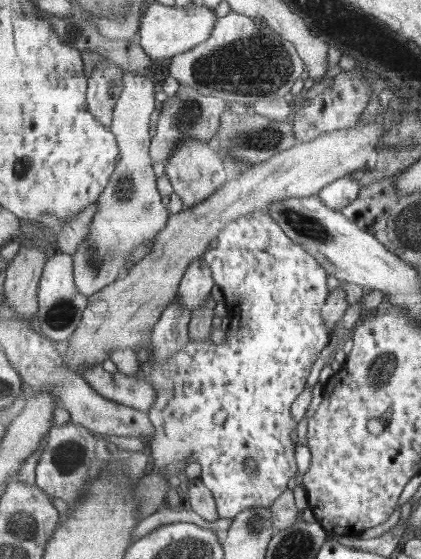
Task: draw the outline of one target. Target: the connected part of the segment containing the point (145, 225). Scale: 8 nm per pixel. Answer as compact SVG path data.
M125 73L125 89L116 104L110 127L119 140L120 159L108 187L97 200L98 213L90 235L72 256L75 260L75 283L88 298L121 277L134 248L155 240L172 215L160 202L162 196L152 169L150 148L154 139L150 137L150 115L156 111L156 89L152 79L148 78L150 76Z

